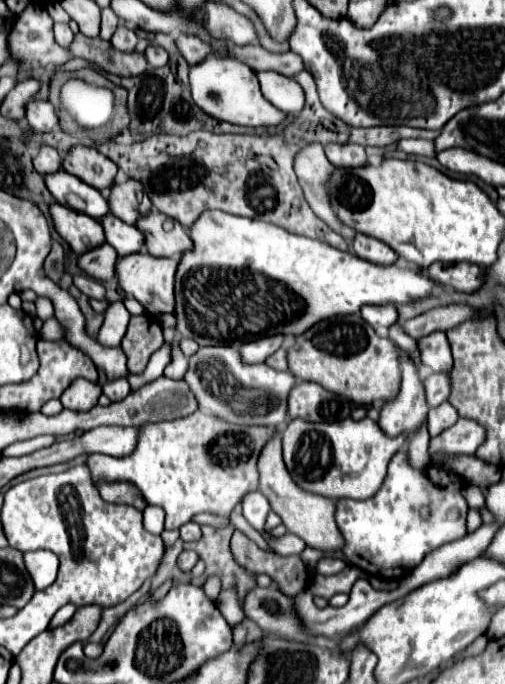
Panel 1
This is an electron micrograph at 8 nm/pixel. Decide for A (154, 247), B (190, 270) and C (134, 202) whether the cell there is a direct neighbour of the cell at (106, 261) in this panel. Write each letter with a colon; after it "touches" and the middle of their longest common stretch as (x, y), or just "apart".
A: apart
B: apart
C: apart

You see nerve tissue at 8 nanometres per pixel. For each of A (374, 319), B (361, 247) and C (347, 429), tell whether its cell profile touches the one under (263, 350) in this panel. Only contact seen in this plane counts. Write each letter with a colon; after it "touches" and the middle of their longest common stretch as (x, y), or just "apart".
A: apart
B: apart
C: apart

